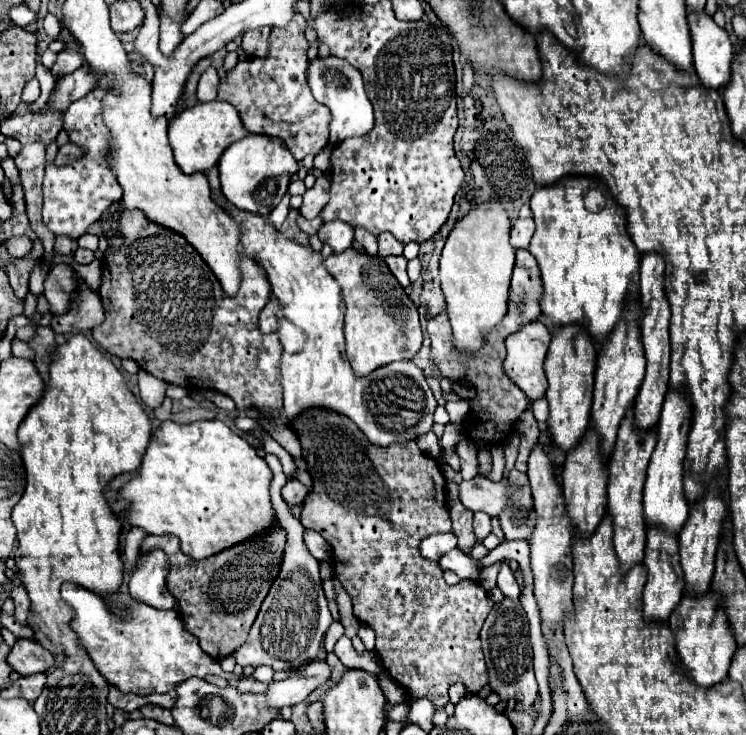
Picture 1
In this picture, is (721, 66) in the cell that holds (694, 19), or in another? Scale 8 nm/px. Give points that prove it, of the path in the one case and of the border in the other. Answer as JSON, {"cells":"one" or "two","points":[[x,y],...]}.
{"cells":"one","points":[[696,30]]}

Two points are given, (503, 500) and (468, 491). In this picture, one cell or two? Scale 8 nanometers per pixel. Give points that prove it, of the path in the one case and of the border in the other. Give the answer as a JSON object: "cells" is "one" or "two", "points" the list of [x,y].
{"cells":"one","points":[[485,495]]}

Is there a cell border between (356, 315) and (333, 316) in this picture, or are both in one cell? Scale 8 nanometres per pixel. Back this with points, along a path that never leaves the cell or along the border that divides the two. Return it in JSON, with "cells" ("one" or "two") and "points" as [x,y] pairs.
{"cells":"two","points":[[323,263],[327,272],[341,287],[346,306],[344,315],[345,354],[353,370]]}

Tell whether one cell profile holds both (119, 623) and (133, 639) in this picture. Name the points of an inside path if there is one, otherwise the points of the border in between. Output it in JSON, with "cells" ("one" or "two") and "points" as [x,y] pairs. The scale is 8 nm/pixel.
{"cells":"one","points":[[131,627]]}

